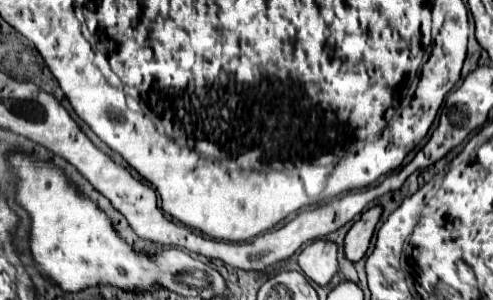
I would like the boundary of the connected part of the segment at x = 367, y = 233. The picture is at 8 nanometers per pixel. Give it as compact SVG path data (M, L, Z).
M373 205L369 211L365 211L359 217L359 221L347 233L347 237L345 237L345 255L351 261L359 261L365 255L365 251L369 247L369 241L373 237L375 225L381 219L381 213L383 213L383 207L381 205Z

